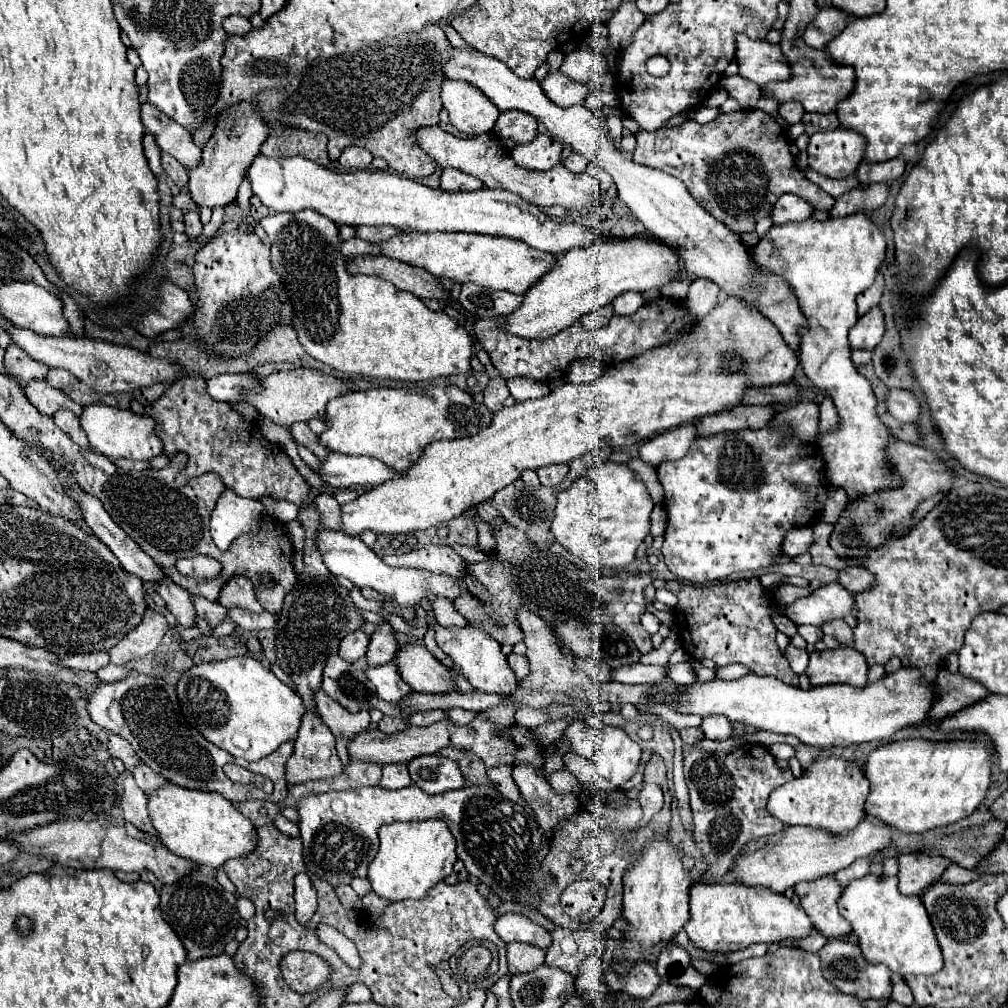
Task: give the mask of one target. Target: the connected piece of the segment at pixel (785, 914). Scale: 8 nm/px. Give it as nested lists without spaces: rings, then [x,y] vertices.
[[[695,883],[689,895],[691,895],[691,919],[683,929],[689,941],[703,951],[729,953],[745,949],[753,943],[775,943],[787,937],[807,937],[813,931],[807,913],[799,905],[769,889],[743,887],[739,883],[731,885]]]

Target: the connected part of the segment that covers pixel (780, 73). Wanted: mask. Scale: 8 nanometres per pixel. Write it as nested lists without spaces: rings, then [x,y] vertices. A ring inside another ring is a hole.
[[[737,35],[737,53],[735,59],[739,63],[739,75],[759,87],[765,87],[771,81],[787,81],[789,79],[789,63],[781,53],[779,45],[769,41],[749,39],[747,35]]]

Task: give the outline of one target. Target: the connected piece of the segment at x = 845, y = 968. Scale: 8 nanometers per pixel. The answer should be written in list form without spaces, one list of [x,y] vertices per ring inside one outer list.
[[[831,939],[827,945],[823,945],[823,949],[819,951],[819,959],[821,959],[821,969],[823,975],[843,993],[855,995],[857,999],[889,999],[891,997],[891,971],[885,969],[885,965],[865,965],[865,961],[861,959],[861,951],[859,945],[849,943],[849,941],[841,941],[841,939]]]

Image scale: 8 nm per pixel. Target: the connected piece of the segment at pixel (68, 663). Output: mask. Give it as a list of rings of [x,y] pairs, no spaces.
[[[105,651],[99,653],[85,653],[85,655],[69,655],[69,657],[61,657],[65,667],[77,669],[77,671],[99,671],[101,667],[105,667],[109,663],[109,655]]]

